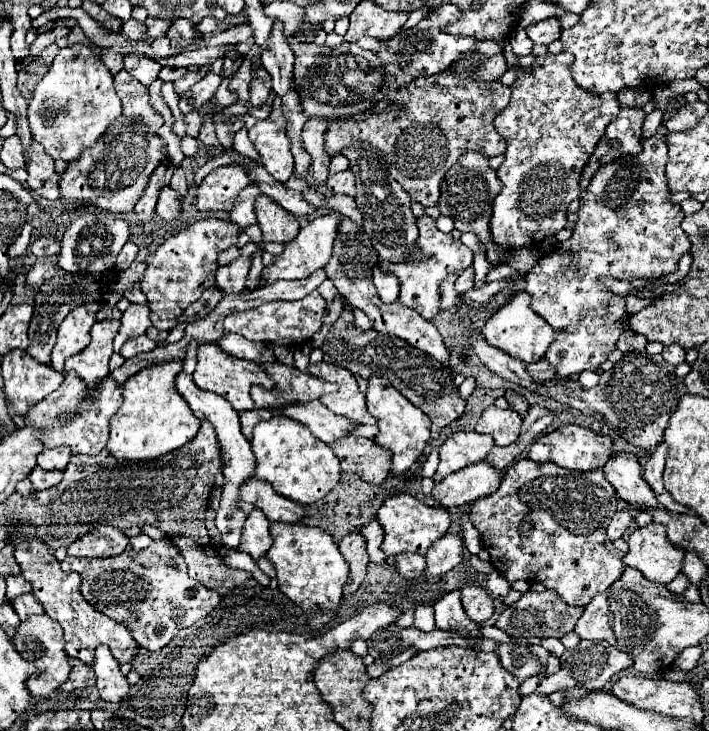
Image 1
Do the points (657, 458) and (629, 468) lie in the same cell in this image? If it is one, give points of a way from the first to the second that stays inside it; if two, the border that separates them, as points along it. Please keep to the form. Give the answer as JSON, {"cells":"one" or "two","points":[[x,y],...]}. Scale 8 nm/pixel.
{"cells":"two","points":[[642,469],[642,474],[645,478],[645,481],[651,486],[651,489],[653,489],[656,495]]}

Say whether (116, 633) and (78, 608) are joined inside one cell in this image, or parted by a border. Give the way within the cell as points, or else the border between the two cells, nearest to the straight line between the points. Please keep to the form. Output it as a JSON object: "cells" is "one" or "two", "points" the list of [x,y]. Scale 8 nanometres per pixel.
{"cells":"one","points":[[94,627]]}

